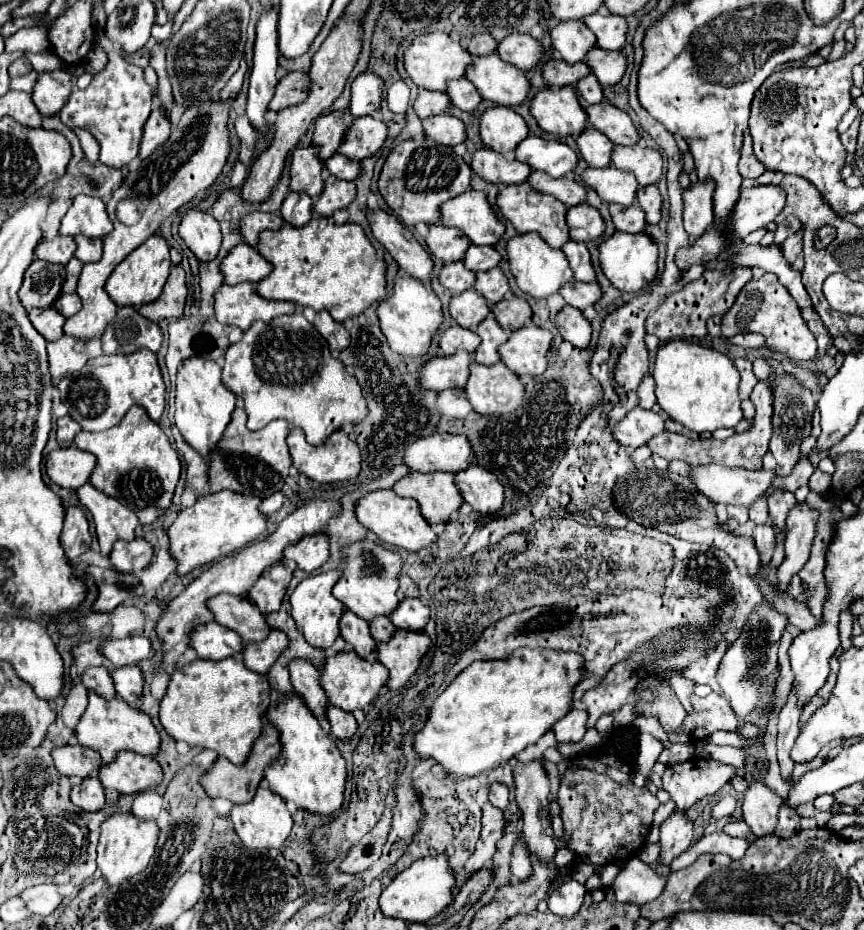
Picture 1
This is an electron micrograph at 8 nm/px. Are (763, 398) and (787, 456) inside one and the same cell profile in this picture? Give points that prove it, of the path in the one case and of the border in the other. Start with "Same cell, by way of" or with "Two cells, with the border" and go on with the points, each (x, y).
Two cells, with the border (769, 452), (769, 443), (774, 433), (774, 427), (772, 422), (774, 413), (774, 395), (771, 382)

